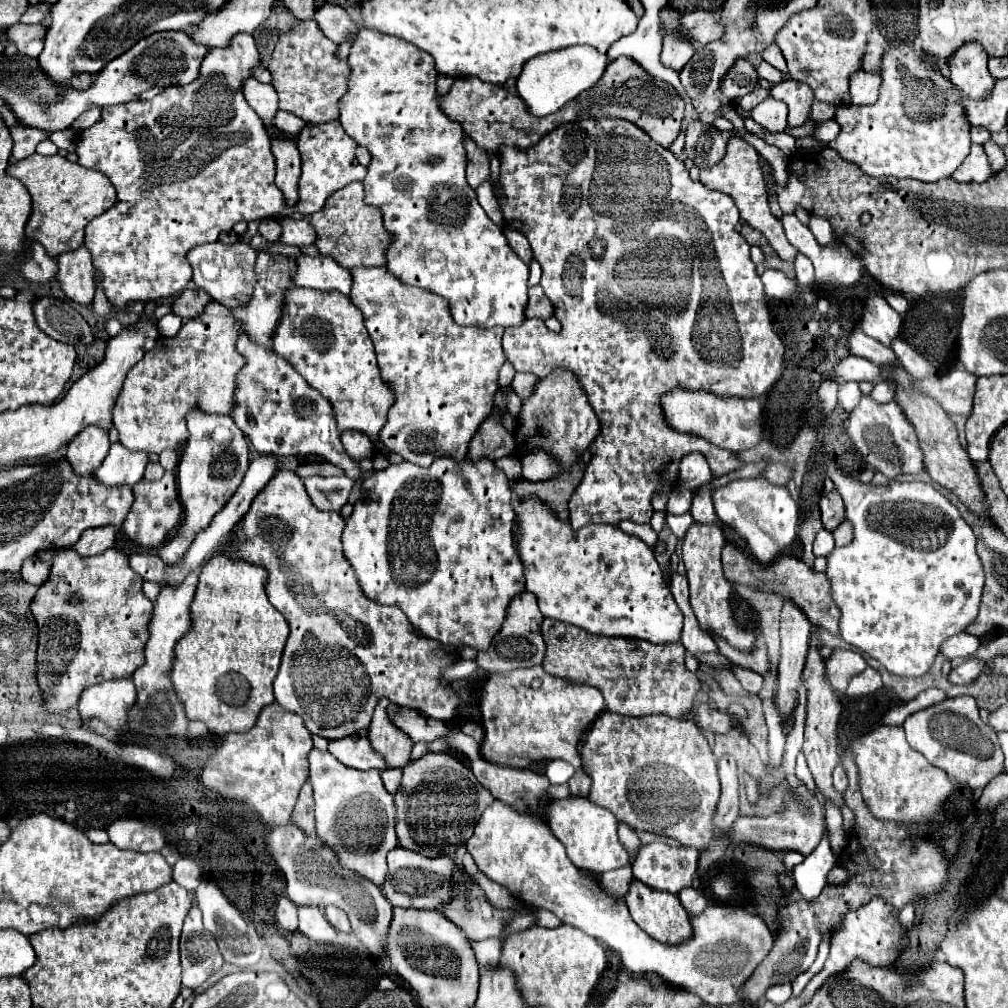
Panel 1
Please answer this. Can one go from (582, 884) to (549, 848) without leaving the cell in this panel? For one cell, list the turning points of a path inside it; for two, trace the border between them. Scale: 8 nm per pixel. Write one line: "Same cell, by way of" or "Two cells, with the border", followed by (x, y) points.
Same cell, by way of (579, 886), (562, 883)

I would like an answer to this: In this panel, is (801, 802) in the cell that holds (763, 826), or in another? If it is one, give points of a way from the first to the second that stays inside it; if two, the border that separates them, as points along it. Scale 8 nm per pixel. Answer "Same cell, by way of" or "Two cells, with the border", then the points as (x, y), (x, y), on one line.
Same cell, by way of (769, 824)

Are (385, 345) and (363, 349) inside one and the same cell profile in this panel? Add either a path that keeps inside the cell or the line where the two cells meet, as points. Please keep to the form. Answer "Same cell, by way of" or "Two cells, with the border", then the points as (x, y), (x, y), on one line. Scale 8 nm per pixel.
Two cells, with the border (350, 297), (350, 301), (362, 312), (366, 329), (375, 347), (381, 378), (393, 391), (394, 399)

